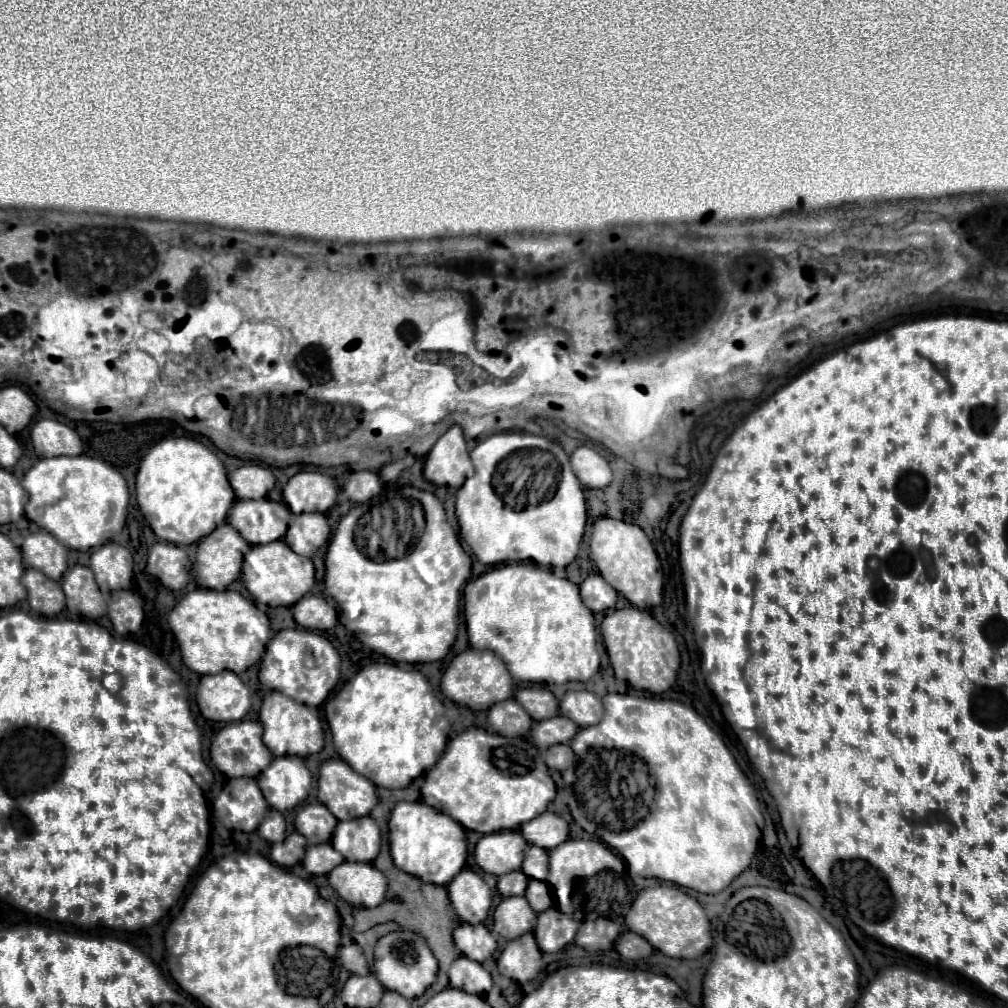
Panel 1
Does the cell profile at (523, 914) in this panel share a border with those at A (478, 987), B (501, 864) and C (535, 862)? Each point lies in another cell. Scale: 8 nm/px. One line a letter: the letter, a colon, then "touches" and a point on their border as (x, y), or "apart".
A: apart
B: apart
C: apart

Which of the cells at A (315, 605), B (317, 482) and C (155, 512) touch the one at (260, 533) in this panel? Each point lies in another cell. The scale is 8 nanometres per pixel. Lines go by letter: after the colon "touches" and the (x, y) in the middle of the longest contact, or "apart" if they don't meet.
A: apart
B: touches (288, 507)
C: touches (229, 509)

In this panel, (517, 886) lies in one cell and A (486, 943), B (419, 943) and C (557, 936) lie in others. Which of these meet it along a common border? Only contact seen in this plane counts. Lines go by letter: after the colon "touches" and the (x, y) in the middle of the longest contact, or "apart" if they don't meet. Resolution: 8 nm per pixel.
A: apart
B: apart
C: apart

